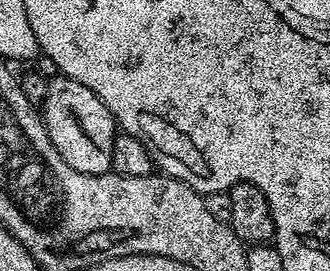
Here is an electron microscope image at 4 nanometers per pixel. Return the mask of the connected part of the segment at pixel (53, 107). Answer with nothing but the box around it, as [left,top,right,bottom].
[41,73,117,175]

